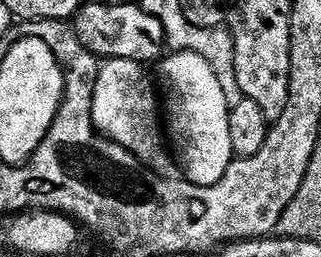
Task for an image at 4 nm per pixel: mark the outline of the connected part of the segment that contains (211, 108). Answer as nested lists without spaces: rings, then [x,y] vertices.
[[[188,50],[168,53],[158,63],[157,69],[163,77],[167,98],[171,101],[171,118],[175,121],[171,126],[175,133],[173,150],[179,153],[183,161],[182,173],[186,181],[198,186],[217,184],[233,161],[233,144],[229,140],[231,112],[225,100],[225,92],[217,81],[217,72],[213,72],[205,56],[197,56],[197,52]]]

